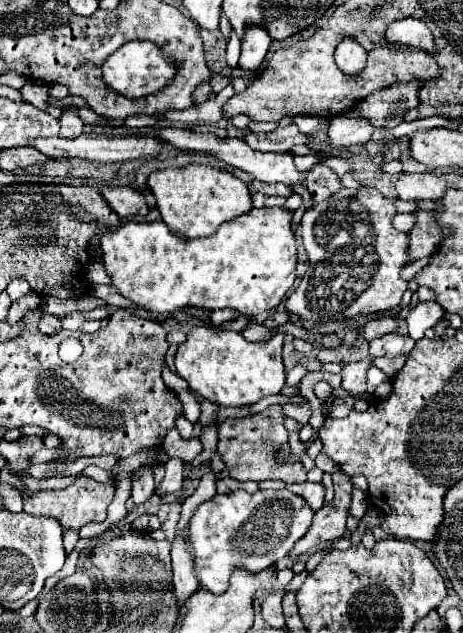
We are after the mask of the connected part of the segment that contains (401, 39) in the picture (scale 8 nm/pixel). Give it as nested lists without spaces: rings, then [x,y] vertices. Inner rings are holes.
[[[404,19],[404,21],[396,21],[386,29],[386,39],[392,43],[392,49],[396,49],[398,45],[408,45],[414,49],[422,49],[428,53],[434,53],[434,39],[430,29],[418,21],[418,19]]]

